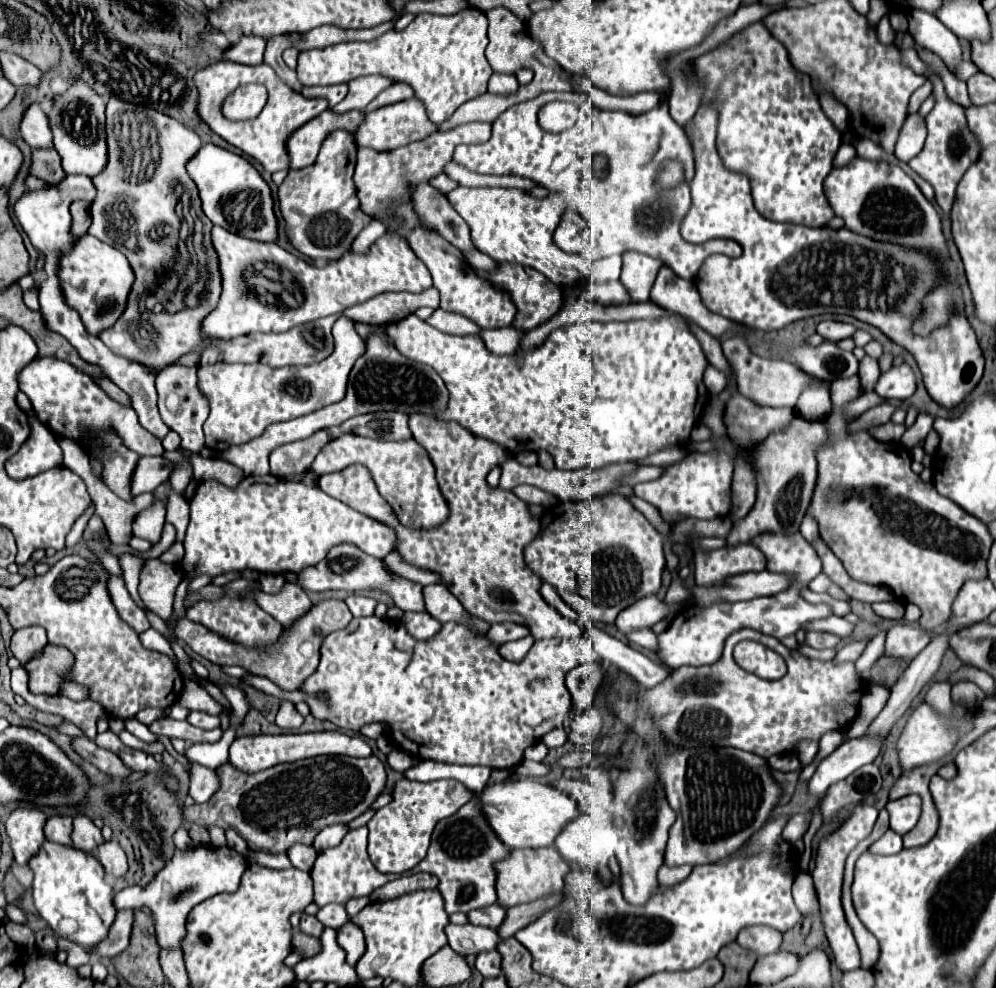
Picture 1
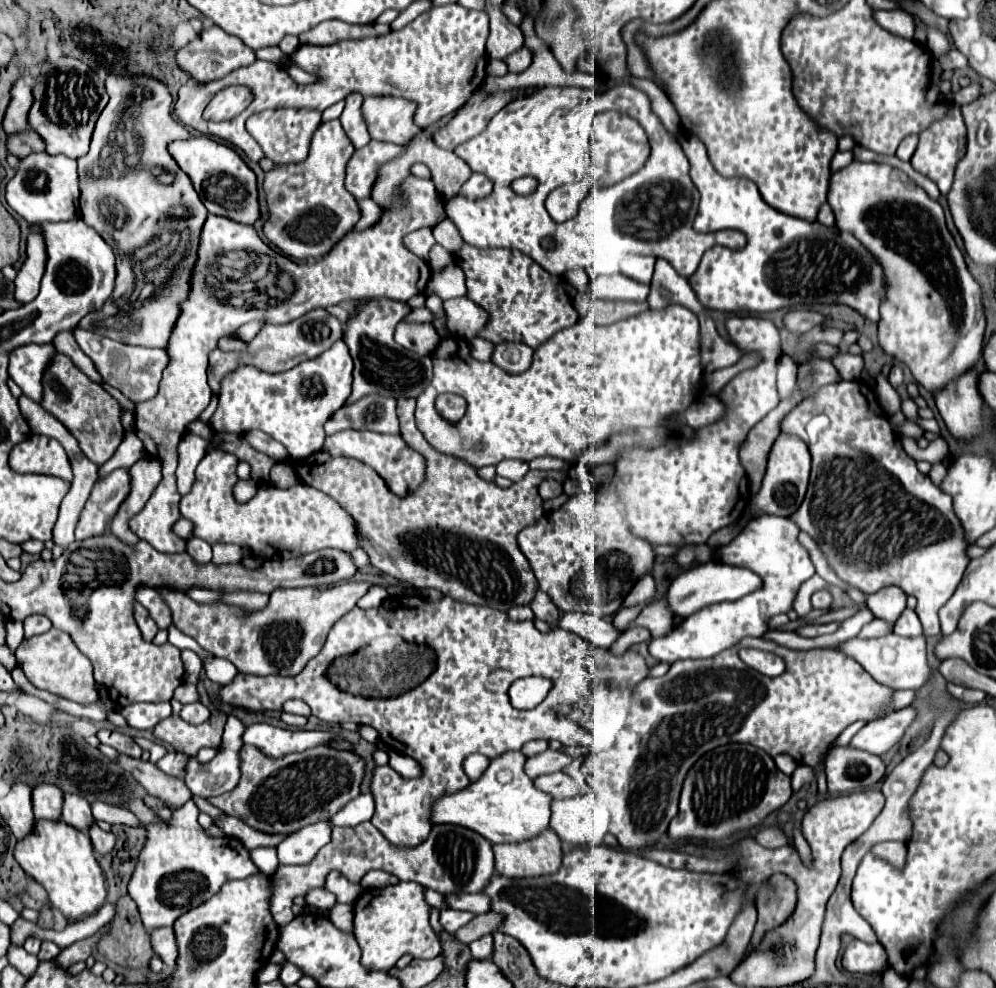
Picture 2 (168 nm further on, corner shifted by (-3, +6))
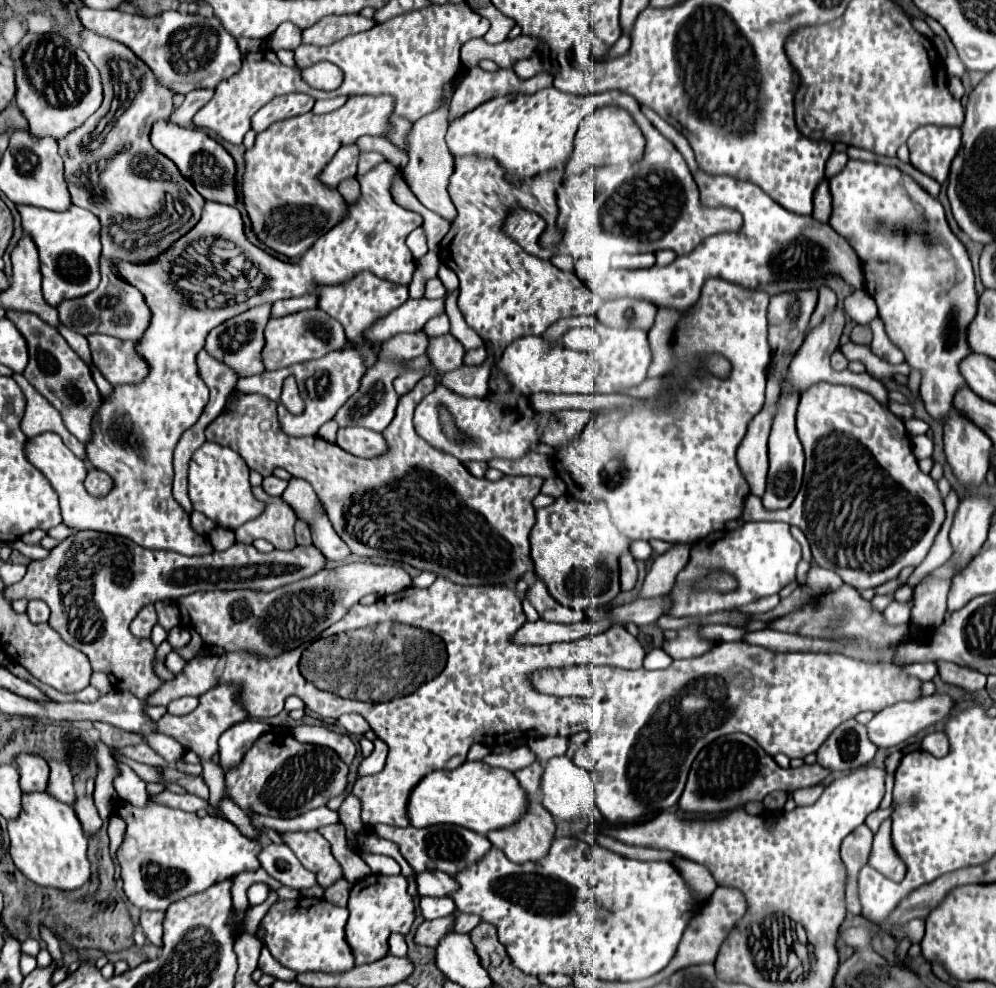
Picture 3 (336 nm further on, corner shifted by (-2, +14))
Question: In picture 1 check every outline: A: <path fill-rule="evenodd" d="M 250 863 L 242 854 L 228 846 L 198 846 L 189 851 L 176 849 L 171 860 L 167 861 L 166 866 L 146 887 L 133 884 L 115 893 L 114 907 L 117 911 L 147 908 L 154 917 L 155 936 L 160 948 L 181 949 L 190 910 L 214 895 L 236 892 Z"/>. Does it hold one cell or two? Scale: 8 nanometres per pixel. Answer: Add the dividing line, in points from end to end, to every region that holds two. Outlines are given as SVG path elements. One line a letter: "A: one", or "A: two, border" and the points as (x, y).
A: one

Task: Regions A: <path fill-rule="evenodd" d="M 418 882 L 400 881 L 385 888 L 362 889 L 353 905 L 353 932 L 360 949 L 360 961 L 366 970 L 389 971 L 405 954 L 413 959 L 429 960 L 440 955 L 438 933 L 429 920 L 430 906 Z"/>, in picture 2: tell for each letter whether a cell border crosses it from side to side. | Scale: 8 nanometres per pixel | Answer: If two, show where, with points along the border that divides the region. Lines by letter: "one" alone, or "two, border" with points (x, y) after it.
A: one

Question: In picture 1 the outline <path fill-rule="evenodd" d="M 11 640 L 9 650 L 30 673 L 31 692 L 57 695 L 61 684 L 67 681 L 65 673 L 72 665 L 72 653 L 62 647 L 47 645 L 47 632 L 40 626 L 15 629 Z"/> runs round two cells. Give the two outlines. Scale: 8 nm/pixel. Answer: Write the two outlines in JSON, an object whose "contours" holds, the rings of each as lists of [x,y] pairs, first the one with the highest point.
{"contours":[[[[40,626],[15,629],[9,650],[22,665],[29,664],[32,658],[42,654],[47,646],[47,632]]],[[[50,645],[45,646],[42,654],[39,654],[36,658],[32,658],[29,664],[23,665],[30,673],[29,688],[31,692],[57,695],[61,684],[67,681],[65,673],[72,665],[72,661],[72,653],[65,648]]]]}

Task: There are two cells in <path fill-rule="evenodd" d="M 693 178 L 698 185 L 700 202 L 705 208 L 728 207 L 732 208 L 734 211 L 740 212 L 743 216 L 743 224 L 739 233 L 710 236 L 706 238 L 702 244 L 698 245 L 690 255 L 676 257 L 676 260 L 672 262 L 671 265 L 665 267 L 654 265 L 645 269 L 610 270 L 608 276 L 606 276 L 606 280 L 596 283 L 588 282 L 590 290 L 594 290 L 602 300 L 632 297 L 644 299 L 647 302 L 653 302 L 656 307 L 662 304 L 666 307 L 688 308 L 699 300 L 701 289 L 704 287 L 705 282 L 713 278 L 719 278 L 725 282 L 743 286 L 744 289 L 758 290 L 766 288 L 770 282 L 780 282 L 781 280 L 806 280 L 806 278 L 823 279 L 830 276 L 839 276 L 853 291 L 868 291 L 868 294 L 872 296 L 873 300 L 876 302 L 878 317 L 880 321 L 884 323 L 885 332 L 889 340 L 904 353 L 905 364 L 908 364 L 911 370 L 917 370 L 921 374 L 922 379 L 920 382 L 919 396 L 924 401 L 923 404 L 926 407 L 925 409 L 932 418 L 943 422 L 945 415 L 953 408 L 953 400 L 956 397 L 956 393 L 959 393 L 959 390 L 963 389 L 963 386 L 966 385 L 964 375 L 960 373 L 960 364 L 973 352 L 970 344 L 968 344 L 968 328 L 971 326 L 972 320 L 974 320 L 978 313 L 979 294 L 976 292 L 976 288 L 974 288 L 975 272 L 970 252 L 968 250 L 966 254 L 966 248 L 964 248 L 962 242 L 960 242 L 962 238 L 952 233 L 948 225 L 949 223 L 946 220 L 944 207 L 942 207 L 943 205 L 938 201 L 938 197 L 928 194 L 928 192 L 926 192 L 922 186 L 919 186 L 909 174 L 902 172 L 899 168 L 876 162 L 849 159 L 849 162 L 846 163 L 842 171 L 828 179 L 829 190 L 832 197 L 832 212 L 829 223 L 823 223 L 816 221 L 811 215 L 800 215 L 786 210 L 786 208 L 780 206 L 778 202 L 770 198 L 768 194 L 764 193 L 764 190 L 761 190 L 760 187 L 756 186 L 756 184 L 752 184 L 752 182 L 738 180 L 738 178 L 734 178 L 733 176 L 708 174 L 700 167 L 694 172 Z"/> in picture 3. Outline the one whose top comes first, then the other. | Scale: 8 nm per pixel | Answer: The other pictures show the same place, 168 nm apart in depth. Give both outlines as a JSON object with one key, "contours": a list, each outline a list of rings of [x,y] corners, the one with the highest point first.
{"contours":[[[[849,159],[844,169],[835,176],[832,176],[832,178],[829,178],[828,182],[832,197],[832,212],[829,224],[838,234],[843,235],[848,240],[848,243],[851,243],[852,248],[859,255],[865,273],[865,291],[868,291],[868,294],[876,302],[878,317],[884,323],[885,332],[889,340],[904,353],[905,364],[908,364],[911,370],[917,370],[921,374],[919,396],[924,401],[923,404],[928,414],[935,420],[943,422],[945,415],[953,408],[953,400],[956,397],[956,393],[959,393],[959,390],[963,389],[963,386],[966,385],[964,375],[960,373],[960,364],[973,352],[970,344],[968,344],[968,328],[978,313],[979,294],[976,292],[976,288],[974,288],[975,272],[970,252],[968,250],[966,254],[966,248],[960,242],[962,238],[952,233],[948,225],[949,223],[946,220],[944,207],[938,201],[938,197],[928,194],[909,174],[902,172],[899,168],[876,162]]],[[[700,167],[694,172],[693,178],[698,185],[700,202],[705,208],[728,207],[740,212],[743,224],[739,233],[710,236],[690,255],[676,257],[671,265],[665,267],[654,265],[645,269],[610,270],[606,280],[588,282],[590,290],[594,290],[602,300],[632,297],[653,302],[656,307],[662,304],[666,307],[688,308],[699,300],[705,282],[713,278],[743,286],[744,289],[758,290],[766,288],[770,282],[781,280],[839,276],[853,291],[865,291],[865,273],[859,255],[851,243],[848,243],[843,235],[838,234],[829,223],[818,222],[811,215],[800,215],[786,210],[752,182],[738,180],[733,176],[708,174]]]]}

